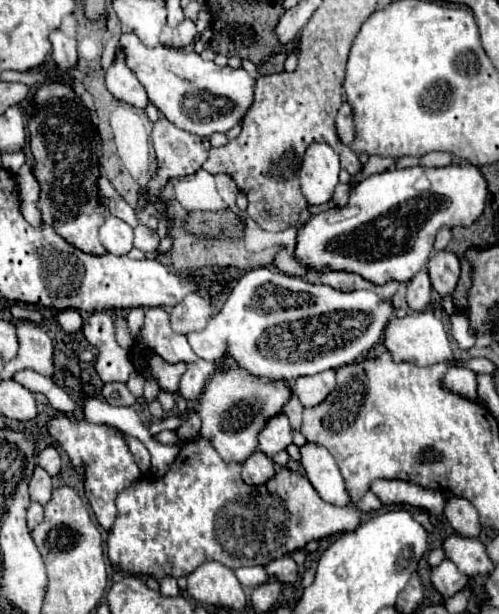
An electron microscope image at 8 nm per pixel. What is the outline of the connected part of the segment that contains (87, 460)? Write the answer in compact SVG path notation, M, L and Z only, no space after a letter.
M60 413L48 421L48 433L56 441L56 445L68 455L72 467L84 465L84 493L90 501L90 507L98 519L98 523L110 531L116 517L114 499L116 495L130 487L141 475L141 471L134 462L134 457L120 435L118 429L110 425L90 423L84 417L76 419L72 413Z

